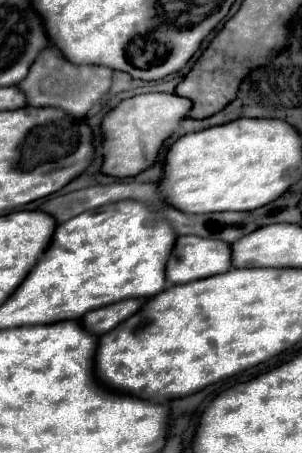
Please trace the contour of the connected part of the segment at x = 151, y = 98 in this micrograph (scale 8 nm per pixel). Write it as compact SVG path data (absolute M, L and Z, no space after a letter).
M148 93L124 99L116 109L106 113L102 119L102 135L104 135L102 173L122 179L122 177L134 177L146 167L150 167L162 147L162 141L174 133L174 129L184 121L188 111L190 101L174 93Z

